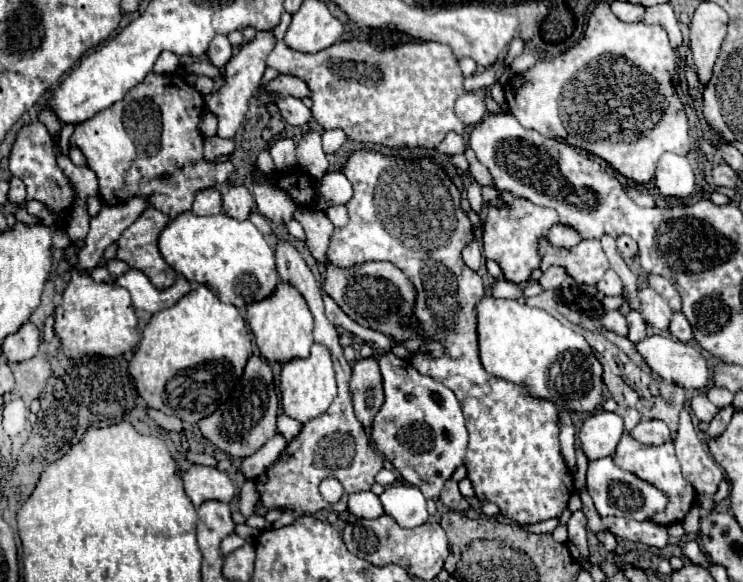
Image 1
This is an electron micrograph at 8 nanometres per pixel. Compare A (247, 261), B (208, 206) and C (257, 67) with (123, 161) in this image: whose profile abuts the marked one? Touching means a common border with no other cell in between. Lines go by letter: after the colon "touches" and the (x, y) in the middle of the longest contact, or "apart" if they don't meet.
A: touches (180, 213)
B: touches (198, 191)
C: touches (204, 102)

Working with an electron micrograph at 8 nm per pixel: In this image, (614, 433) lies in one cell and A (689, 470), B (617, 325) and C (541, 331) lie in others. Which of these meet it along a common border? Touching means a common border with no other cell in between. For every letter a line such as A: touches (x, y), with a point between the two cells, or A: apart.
A: apart
B: apart
C: touches (592, 412)

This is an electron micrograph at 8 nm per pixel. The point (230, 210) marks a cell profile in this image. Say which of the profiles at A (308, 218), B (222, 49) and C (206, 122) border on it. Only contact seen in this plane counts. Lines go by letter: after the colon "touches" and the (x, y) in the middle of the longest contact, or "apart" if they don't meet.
A: apart
B: apart
C: apart

